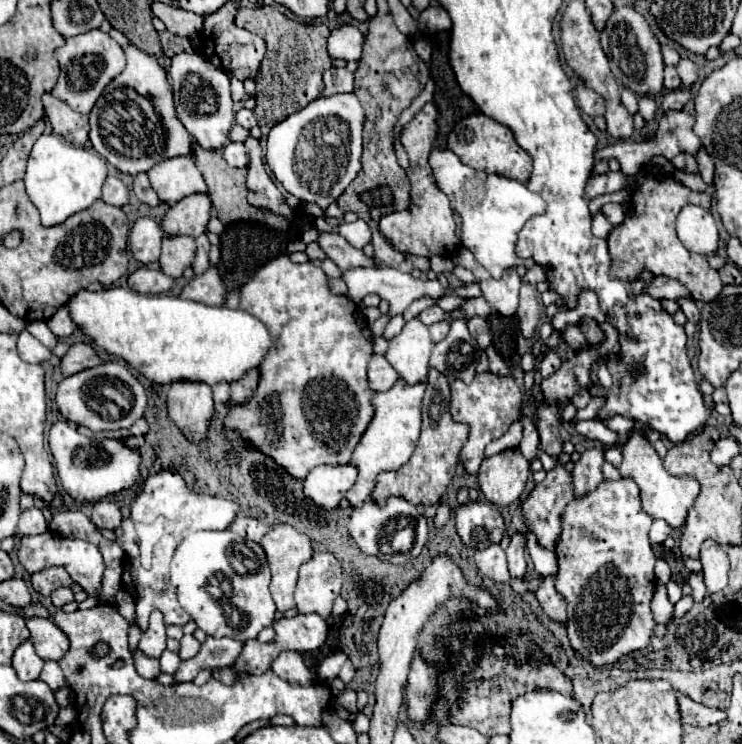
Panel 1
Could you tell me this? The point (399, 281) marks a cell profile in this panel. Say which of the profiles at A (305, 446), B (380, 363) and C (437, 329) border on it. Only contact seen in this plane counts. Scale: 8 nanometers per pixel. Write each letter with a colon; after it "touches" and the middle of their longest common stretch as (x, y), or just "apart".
A: touches (351, 300)
B: apart
C: apart

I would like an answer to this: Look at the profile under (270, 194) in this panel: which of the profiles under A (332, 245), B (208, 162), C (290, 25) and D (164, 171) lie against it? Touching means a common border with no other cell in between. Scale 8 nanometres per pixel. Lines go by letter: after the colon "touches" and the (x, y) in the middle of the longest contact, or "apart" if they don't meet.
A: apart
B: touches (263, 208)
C: touches (260, 146)
D: apart

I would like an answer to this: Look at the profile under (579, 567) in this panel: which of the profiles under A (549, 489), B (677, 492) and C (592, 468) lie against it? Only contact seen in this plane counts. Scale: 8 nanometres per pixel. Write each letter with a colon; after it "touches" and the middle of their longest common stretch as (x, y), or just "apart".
A: touches (561, 524)
B: touches (639, 496)
C: touches (590, 492)

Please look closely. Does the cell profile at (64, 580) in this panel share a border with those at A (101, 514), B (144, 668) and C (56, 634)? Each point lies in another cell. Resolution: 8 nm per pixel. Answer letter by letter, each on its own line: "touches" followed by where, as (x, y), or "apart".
A: apart
B: apart
C: apart

